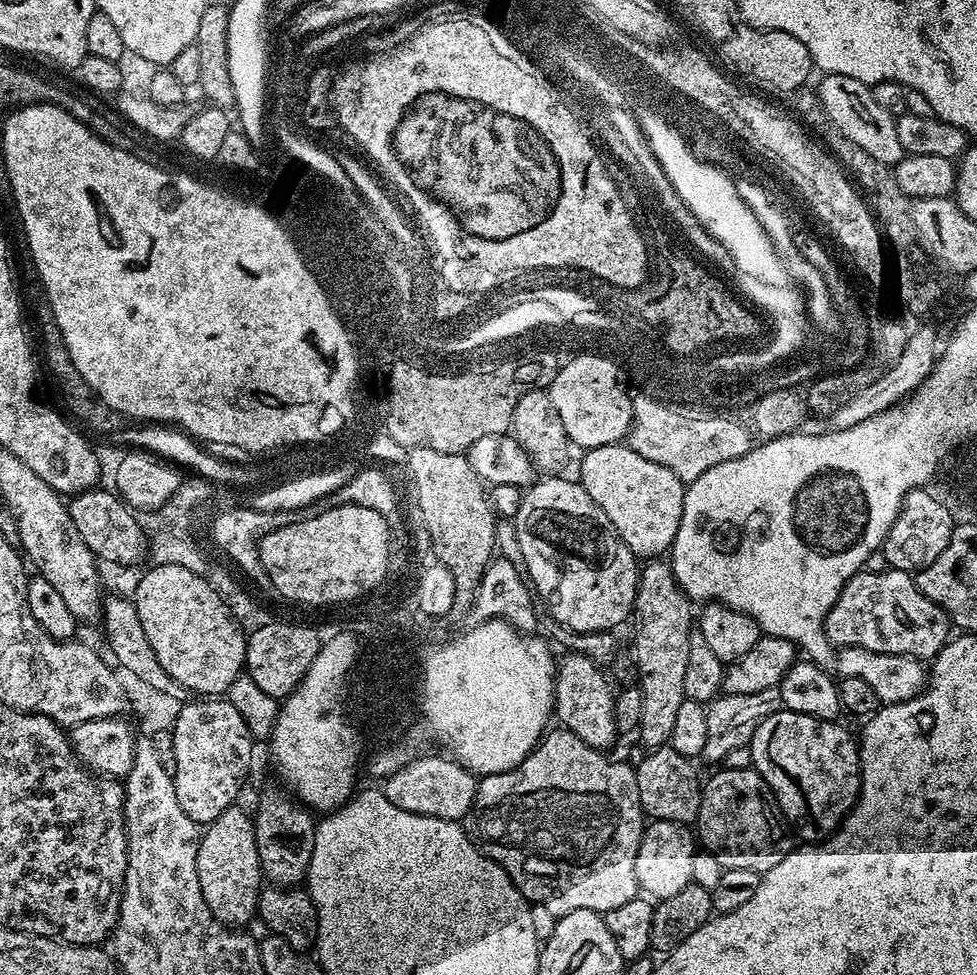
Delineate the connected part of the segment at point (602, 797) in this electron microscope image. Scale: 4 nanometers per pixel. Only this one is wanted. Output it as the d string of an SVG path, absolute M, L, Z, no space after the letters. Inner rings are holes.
M554 728L517 768L483 777L477 783L476 797L466 817L466 831L477 850L503 868L532 904L546 906L557 918L574 910L603 914L638 896L634 858L646 817L636 789L636 769L631 763L607 760L601 749L586 746L567 728Z

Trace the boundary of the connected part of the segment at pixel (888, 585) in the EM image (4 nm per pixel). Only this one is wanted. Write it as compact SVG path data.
M888 568L883 572L859 571L824 619L824 636L829 645L841 648L865 648L871 652L889 652L895 656L915 656L931 661L950 639L948 615L922 590L907 572Z

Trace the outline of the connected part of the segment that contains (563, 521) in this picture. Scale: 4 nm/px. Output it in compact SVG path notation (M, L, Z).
M552 474L537 479L524 492L514 518L516 538L526 556L529 570L528 580L559 623L564 623L573 632L607 632L616 630L624 619L631 617L636 603L638 583L638 558L628 549L626 542L614 530L610 518L586 494L586 490L575 479L563 480L563 475Z

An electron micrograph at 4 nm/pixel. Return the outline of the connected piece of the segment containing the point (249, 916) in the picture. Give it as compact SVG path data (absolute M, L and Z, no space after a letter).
M240 806L222 810L222 814L218 814L218 818L203 829L196 861L202 898L206 898L206 906L216 920L225 926L244 926L240 924L257 919L262 873L256 845L256 826L249 813L247 816Z

